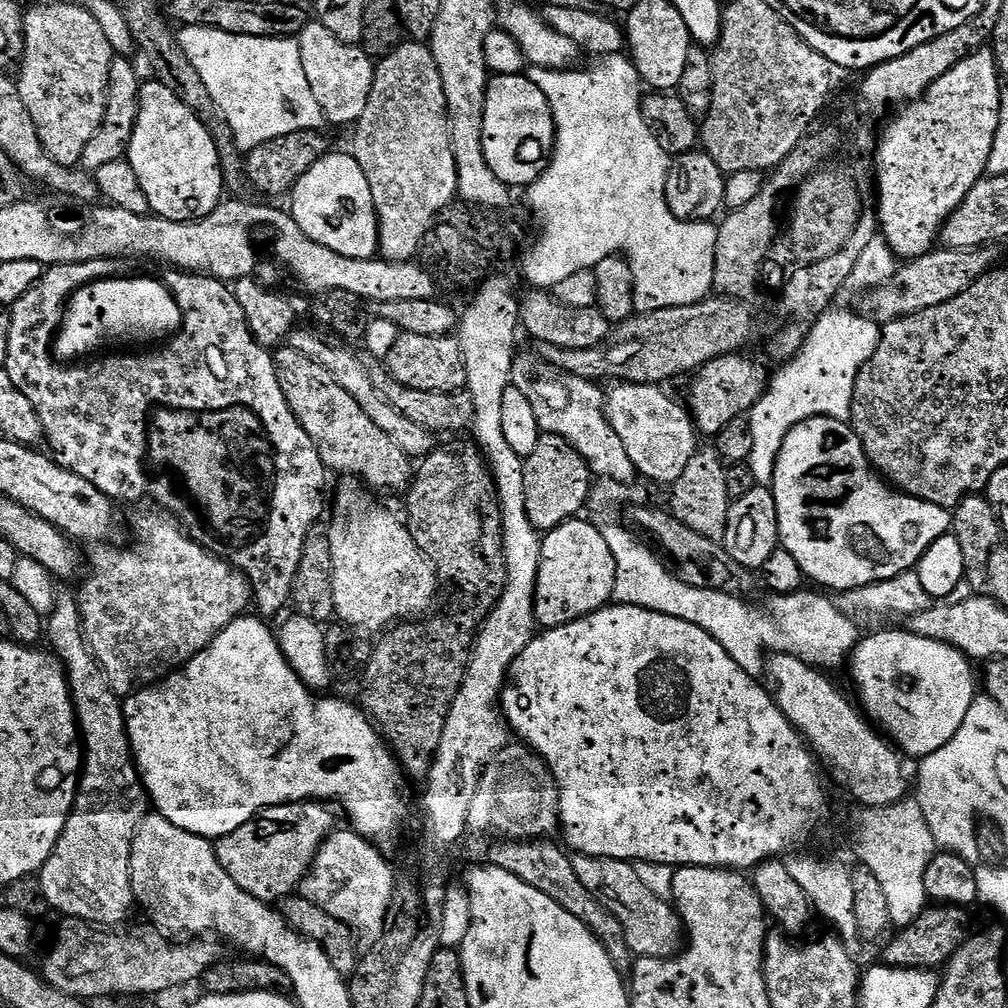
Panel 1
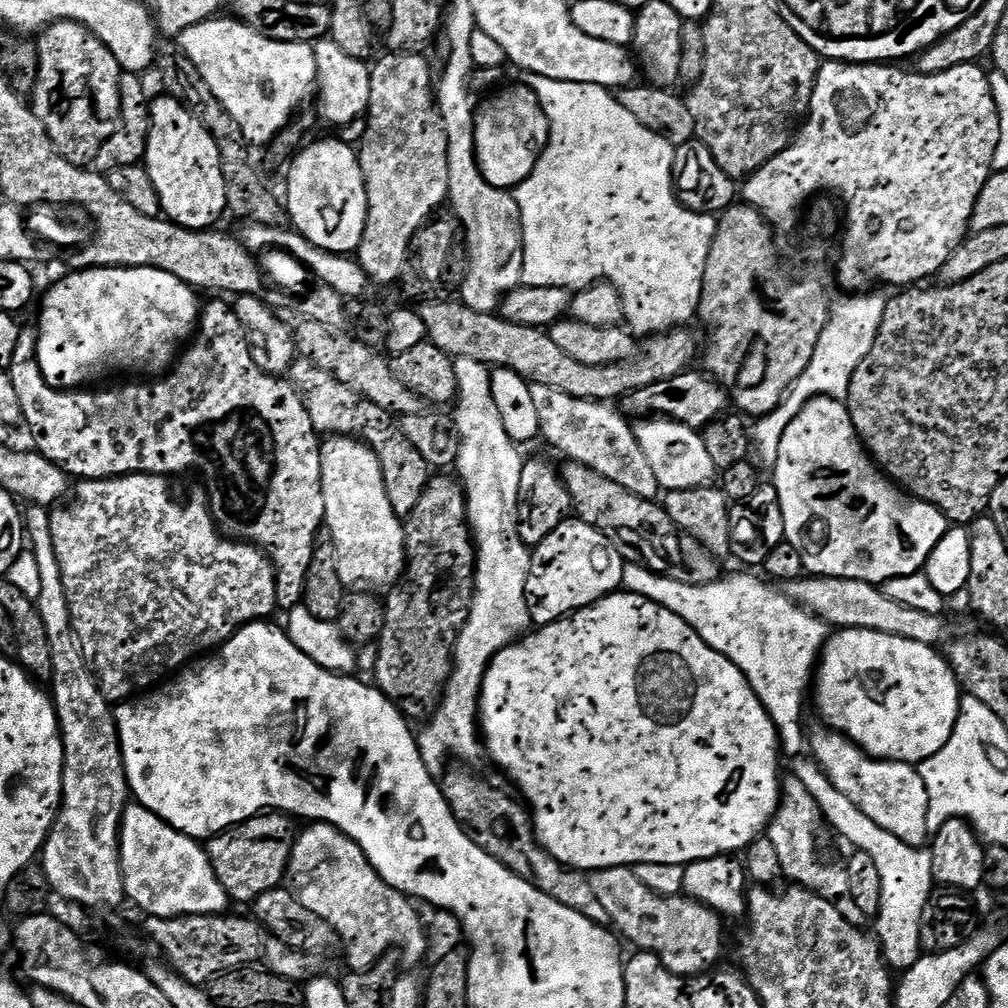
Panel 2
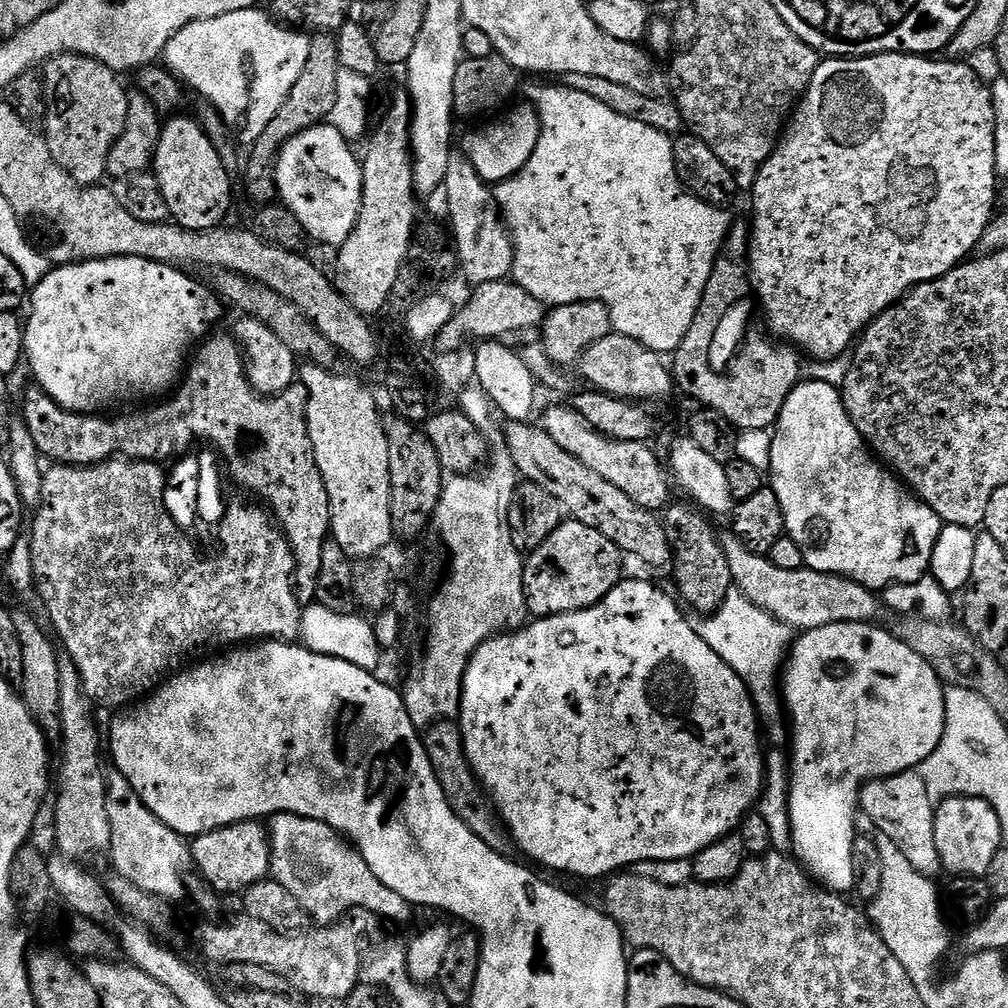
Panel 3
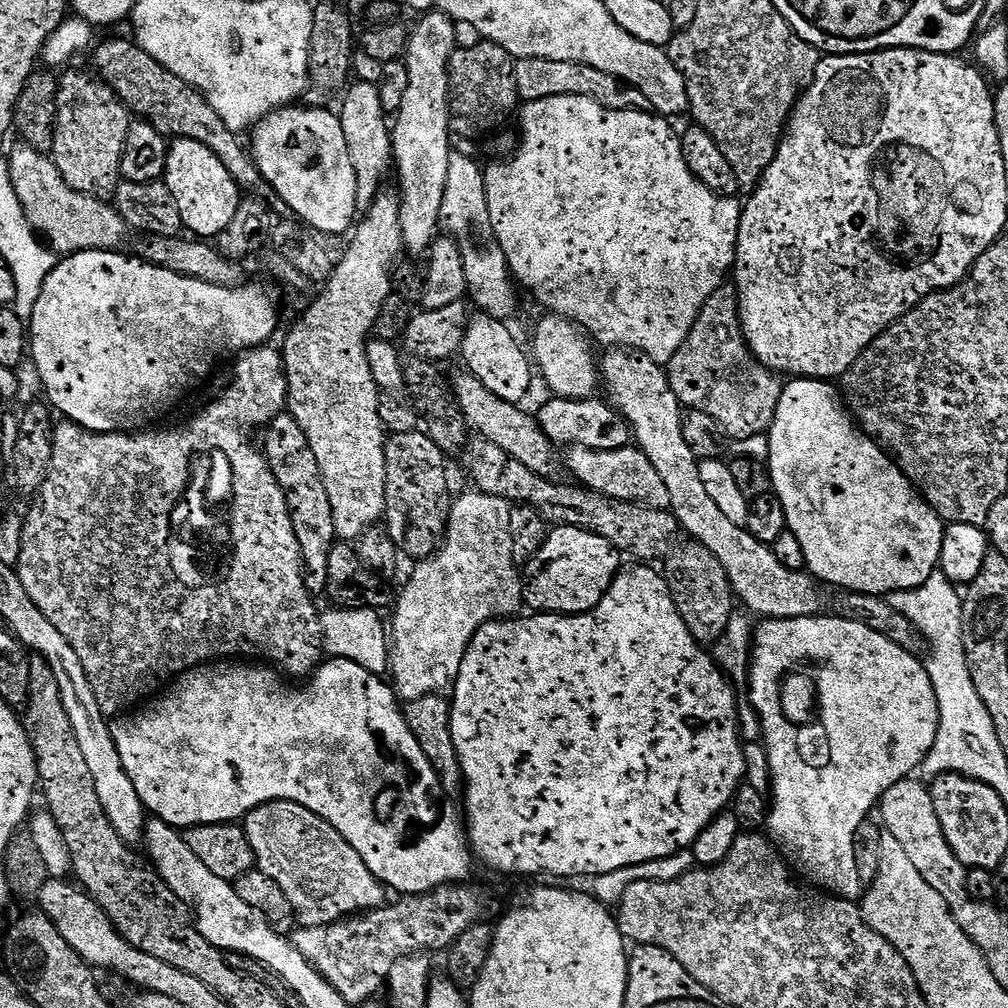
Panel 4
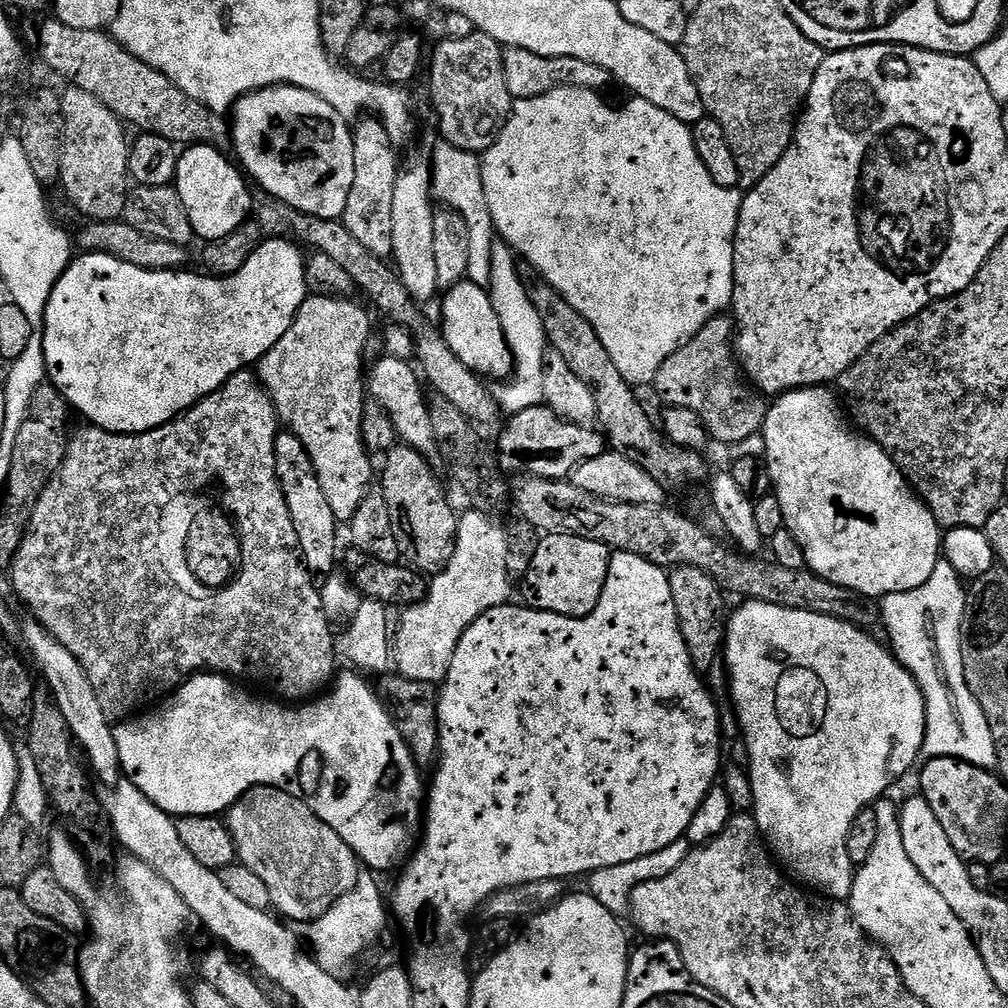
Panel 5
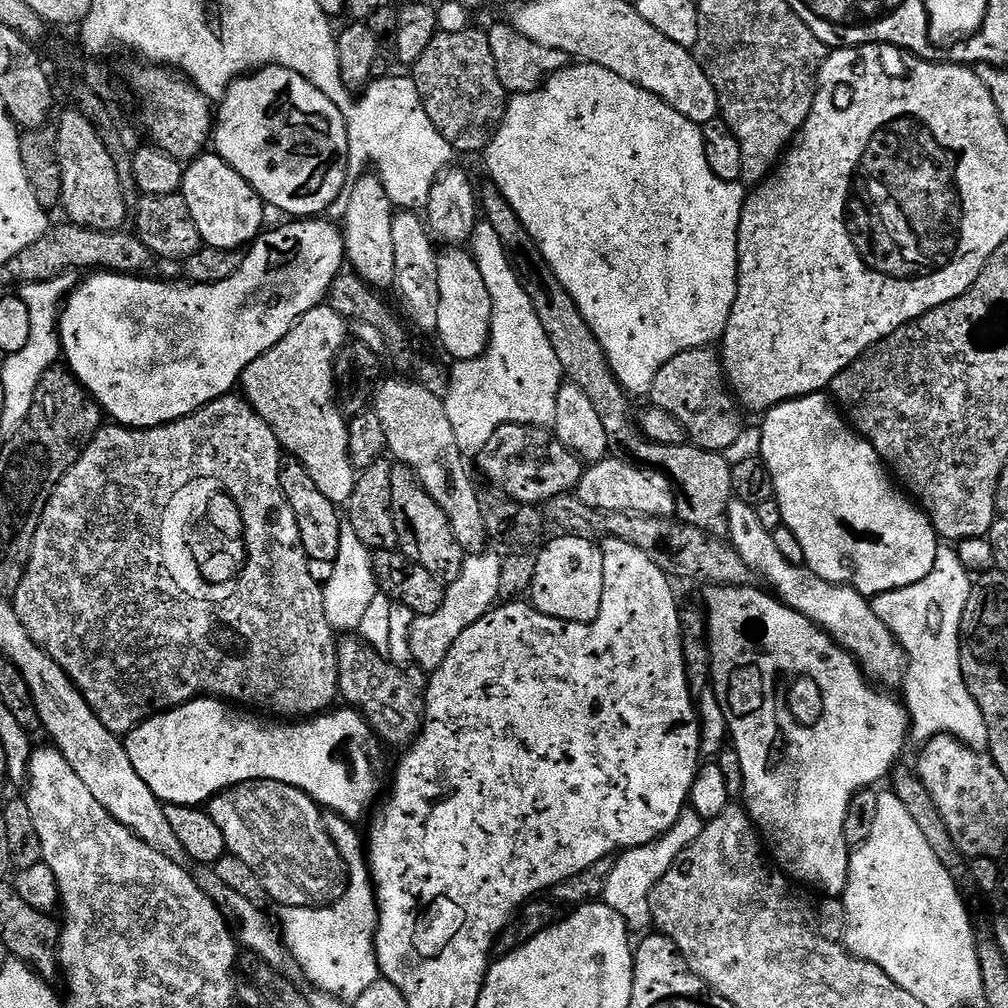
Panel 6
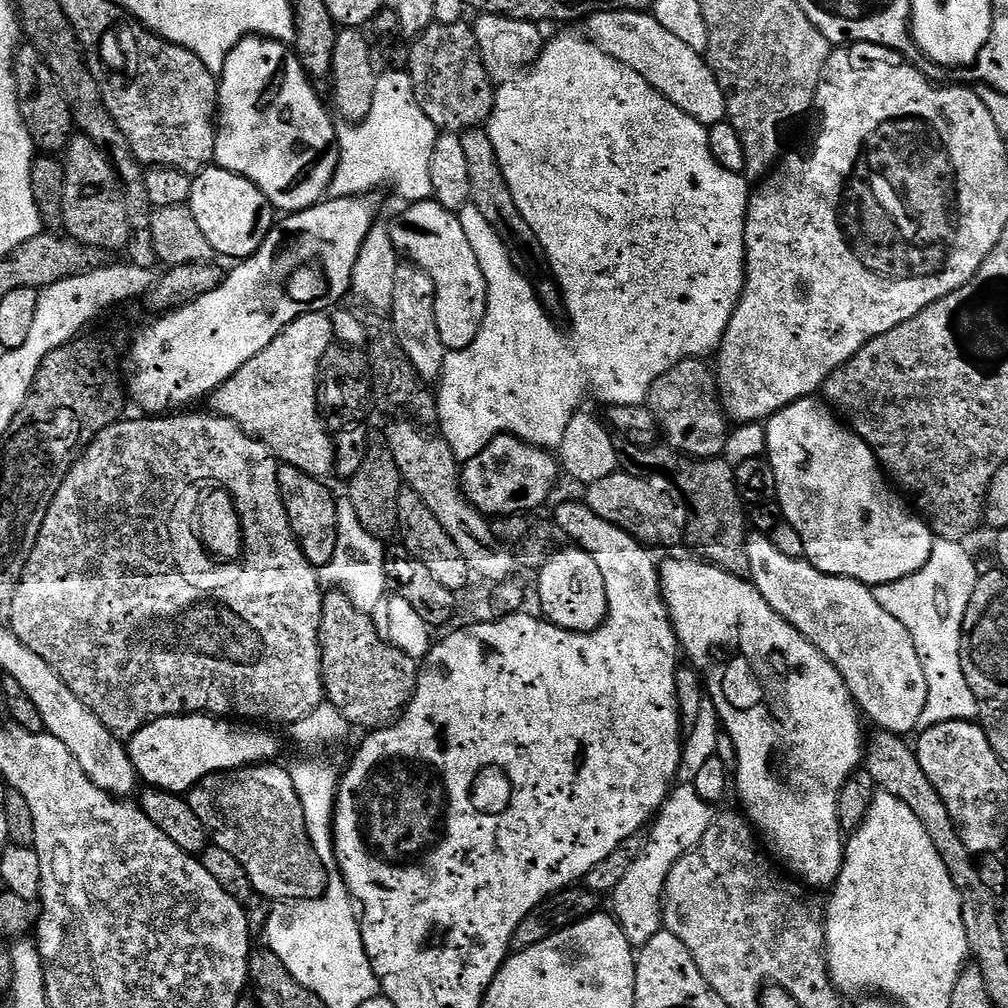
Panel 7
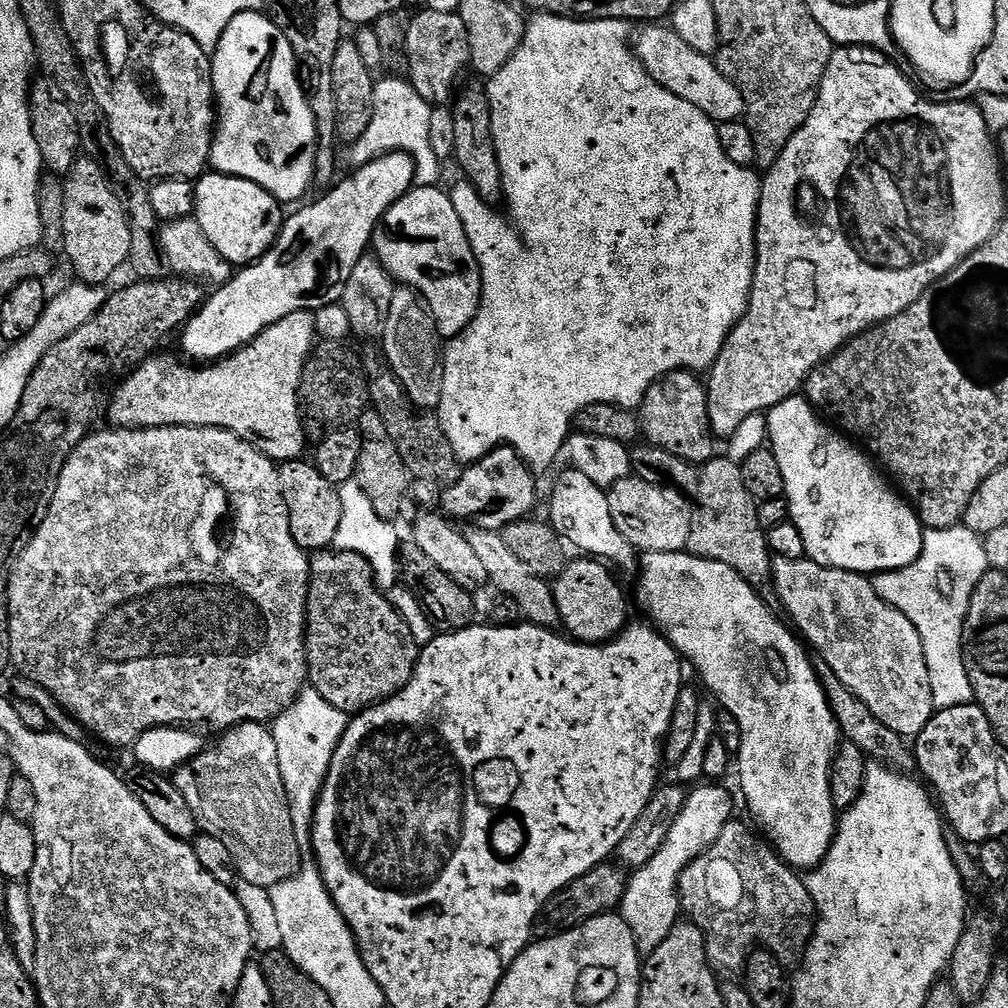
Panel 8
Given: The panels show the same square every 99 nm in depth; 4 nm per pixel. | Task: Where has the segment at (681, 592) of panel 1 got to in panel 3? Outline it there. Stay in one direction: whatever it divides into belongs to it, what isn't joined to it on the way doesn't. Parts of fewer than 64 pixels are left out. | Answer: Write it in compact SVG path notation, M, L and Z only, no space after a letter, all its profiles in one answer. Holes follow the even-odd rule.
M735 590L729 592L717 612L701 615L695 621L694 627L696 633L702 638L702 642L706 642L706 646L710 646L710 650L714 650L714 654L718 654L718 658L722 658L722 662L726 662L726 666L730 666L730 670L734 670L734 674L742 678L742 682L748 688L752 704L756 708L756 719L760 722L763 739L767 743L769 740L768 744L772 746L783 745L789 739L790 732L785 727L786 708L782 703L782 692L778 687L778 681L781 679L786 657L792 647L793 629L787 628L783 622L768 614L766 610L754 606L750 598L746 598L741 592Z

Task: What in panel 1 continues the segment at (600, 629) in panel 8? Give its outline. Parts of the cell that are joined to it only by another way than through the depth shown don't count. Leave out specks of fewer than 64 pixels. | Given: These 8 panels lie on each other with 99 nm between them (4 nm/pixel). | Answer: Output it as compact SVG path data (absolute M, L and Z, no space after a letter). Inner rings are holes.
M573 518L559 524L541 539L538 582L534 610L541 629L557 628L589 616L612 600L616 581L614 554L606 546L606 538L599 527L585 518Z

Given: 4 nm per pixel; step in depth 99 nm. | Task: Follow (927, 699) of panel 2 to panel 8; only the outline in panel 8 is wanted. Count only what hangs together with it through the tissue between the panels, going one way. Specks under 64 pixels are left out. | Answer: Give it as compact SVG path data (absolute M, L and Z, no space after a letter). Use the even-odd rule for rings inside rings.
M687 550L683 552L646 552L638 560L639 576L640 604L648 611L649 617L647 616L647 619L659 629L665 640L672 643L673 648L687 663L689 660L700 671L705 686L721 700L722 708L729 711L738 720L742 732L741 748L738 753L738 759L740 759L740 788L744 791L745 798L748 799L749 810L756 815L757 822L764 827L765 833L763 832L763 835L770 841L780 859L793 869L815 870L819 868L820 863L828 857L832 840L836 837L838 812L833 808L831 802L831 770L832 761L837 756L837 749L842 743L842 737L838 722L832 713L832 707L828 704L828 699L824 693L824 687L820 685L820 679L816 676L813 661L811 659L808 661L808 656L804 653L805 645L797 639L793 629L787 623L784 625L764 605L764 600L760 597L761 593L745 582L734 570L730 570L730 566L726 566L722 562L703 560L701 556L694 556Z

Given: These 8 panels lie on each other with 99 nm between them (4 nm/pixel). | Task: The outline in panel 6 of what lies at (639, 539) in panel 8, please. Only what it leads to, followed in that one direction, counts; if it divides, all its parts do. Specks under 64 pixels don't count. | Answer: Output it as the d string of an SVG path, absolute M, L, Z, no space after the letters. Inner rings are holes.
M611 458L599 460L585 467L574 490L576 497L594 510L633 512L639 516L676 516L676 494L672 481L662 472L640 468L637 464L618 462Z

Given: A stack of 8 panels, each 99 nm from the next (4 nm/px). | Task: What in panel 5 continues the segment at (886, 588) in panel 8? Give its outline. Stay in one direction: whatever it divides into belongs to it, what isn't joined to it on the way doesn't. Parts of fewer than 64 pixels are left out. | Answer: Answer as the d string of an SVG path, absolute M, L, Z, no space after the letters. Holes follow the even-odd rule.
M942 558L922 586L883 597L879 601L880 619L892 639L892 655L916 679L924 695L921 757L958 758L992 770L997 767L992 724L986 722L986 714L976 701L977 693L966 686L966 672L962 670L962 622L967 601L965 581Z

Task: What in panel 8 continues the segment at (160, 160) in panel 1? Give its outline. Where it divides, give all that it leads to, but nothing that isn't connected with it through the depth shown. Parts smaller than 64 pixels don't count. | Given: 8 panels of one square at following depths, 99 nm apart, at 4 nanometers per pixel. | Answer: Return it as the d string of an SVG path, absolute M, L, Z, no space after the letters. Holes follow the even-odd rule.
M215 170L195 181L196 211L194 219L202 226L202 234L210 238L214 250L233 266L255 264L267 254L280 237L286 212L265 188L237 176L224 176Z

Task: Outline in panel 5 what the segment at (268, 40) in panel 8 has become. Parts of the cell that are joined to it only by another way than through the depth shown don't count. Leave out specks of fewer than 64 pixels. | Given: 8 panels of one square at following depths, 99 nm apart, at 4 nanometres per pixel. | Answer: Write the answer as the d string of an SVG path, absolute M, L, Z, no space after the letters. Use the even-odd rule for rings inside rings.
M289 84L263 88L251 92L236 103L230 113L230 131L232 148L237 156L235 159L253 181L256 179L265 188L263 191L267 195L286 202L294 210L308 216L317 216L323 220L343 217L350 187L354 182L354 142L349 121L344 120L342 114L330 106L330 102L318 98L318 94L310 90Z

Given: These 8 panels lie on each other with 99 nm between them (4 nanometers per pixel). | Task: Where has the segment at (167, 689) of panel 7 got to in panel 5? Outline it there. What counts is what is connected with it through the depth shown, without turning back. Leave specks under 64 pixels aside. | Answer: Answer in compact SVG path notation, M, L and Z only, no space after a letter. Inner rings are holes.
M252 370L234 374L217 392L199 400L183 416L178 416L168 424L158 426L149 432L118 434L95 426L83 427L77 432L75 429L71 433L68 441L68 453L64 455L60 469L52 475L52 480L42 490L42 498L38 498L38 506L34 506L34 514L30 518L28 529L22 538L22 546L16 552L10 565L10 588L13 593L16 591L17 598L32 611L31 619L40 623L55 640L62 642L62 646L66 646L66 650L70 650L70 654L74 654L74 658L78 658L82 670L86 670L86 678L90 678L90 686L94 686L94 694L98 694L98 702L102 702L102 710L109 722L131 720L137 714L159 705L165 698L171 697L172 693L189 676L201 672L214 672L221 676L235 678L237 681L253 680L254 683L269 688L273 692L273 694L271 693L273 697L284 702L304 702L313 695L311 692L315 688L323 689L337 671L335 668L336 664L338 665L338 653L334 643L334 628L329 624L326 614L323 613L320 588L316 584L312 585L313 577L304 566L298 546L298 534L294 534L294 522L290 518L286 498L282 494L280 483L276 477L274 446L278 431L278 417L276 407L272 404L270 394L261 384L259 375ZM228 474L240 476L240 478L244 478L246 484L252 484L252 488L246 490L246 492L252 492L252 512L246 517L246 524L248 524L246 556L247 559L249 556L252 562L250 562L250 567L246 566L246 580L236 580L242 586L240 590L244 590L244 596L234 596L230 600L224 600L224 588L222 588L222 596L214 591L210 610L208 610L208 606L190 606L190 597L193 593L188 591L182 590L182 598L174 598L172 594L164 594L164 590L150 590L150 548L158 546L160 541L160 519L166 506L170 506L170 502L174 502L174 498L191 493L193 490L203 489L200 488L203 484L215 482L220 485L222 478L226 478Z

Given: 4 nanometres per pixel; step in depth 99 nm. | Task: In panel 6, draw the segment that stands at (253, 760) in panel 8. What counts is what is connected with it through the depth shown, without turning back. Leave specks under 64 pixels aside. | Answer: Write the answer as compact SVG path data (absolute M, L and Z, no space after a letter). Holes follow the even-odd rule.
M254 780L251 784L236 784L224 792L217 792L208 801L206 811L214 822L218 822L218 830L222 830L222 838L226 838L228 852L242 858L242 862L258 874L269 901L277 900L277 905L285 908L323 908L325 904L333 904L344 893L344 887L348 885L344 859L328 836L324 825L325 813L302 790L277 780Z

